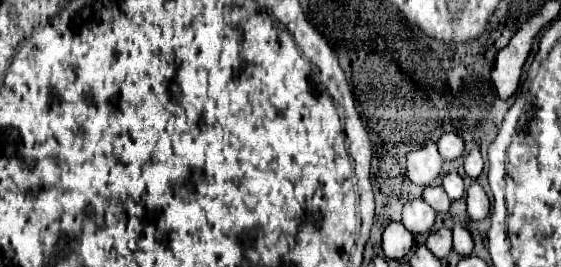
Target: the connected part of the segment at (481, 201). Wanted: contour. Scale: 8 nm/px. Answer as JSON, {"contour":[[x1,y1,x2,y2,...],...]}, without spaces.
{"contour":[[472,184,466,190,466,200,468,200,468,214,472,220,482,220,490,212,490,200,480,184]]}

